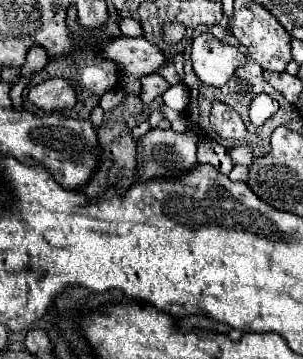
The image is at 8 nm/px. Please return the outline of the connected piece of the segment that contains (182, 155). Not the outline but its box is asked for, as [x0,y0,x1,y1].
[137,130,197,180]

